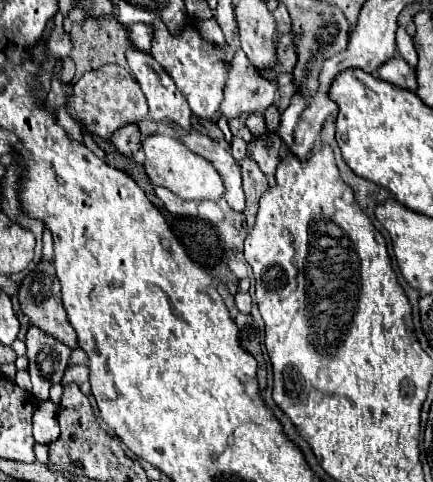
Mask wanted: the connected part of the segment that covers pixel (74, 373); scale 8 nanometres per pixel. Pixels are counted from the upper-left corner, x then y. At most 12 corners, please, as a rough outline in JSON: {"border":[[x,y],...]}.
{"border":[[88,366],[68,368],[62,384],[76,382],[84,394],[90,394]]}

